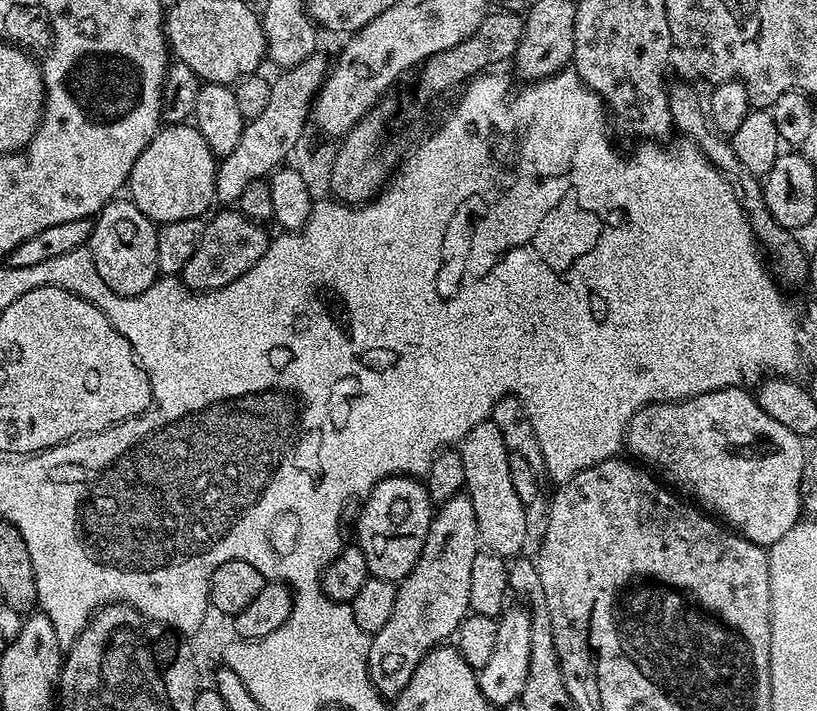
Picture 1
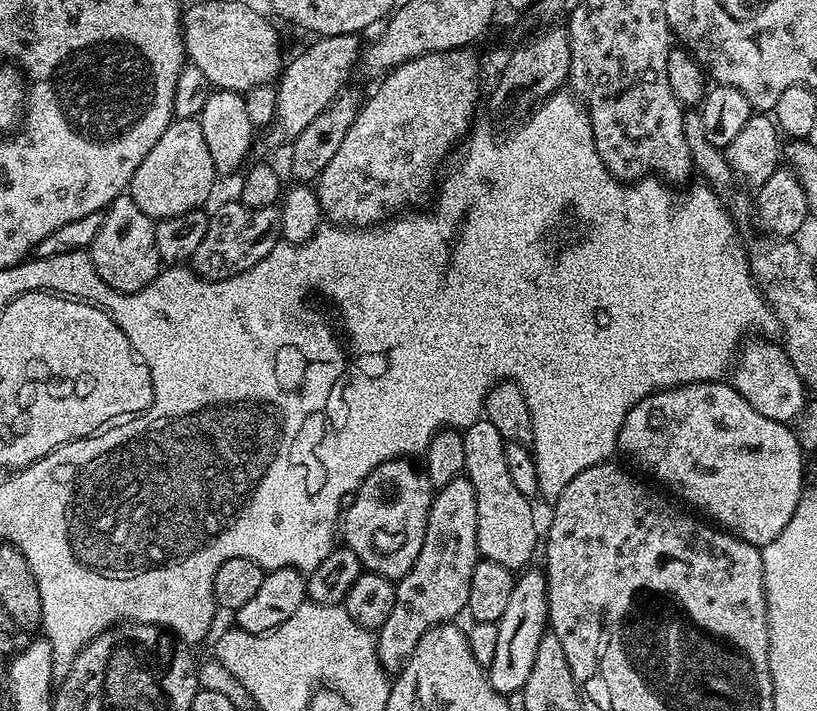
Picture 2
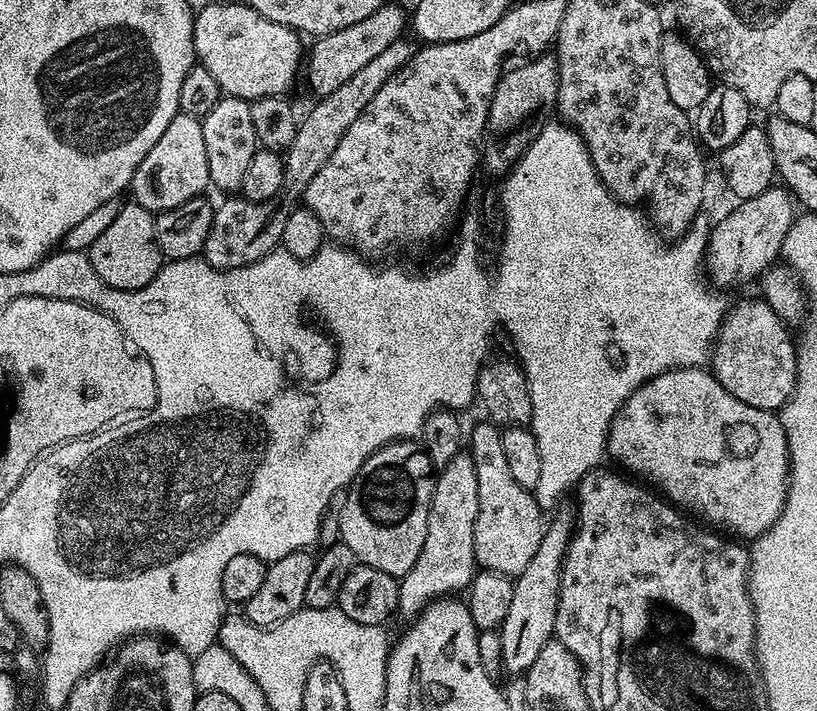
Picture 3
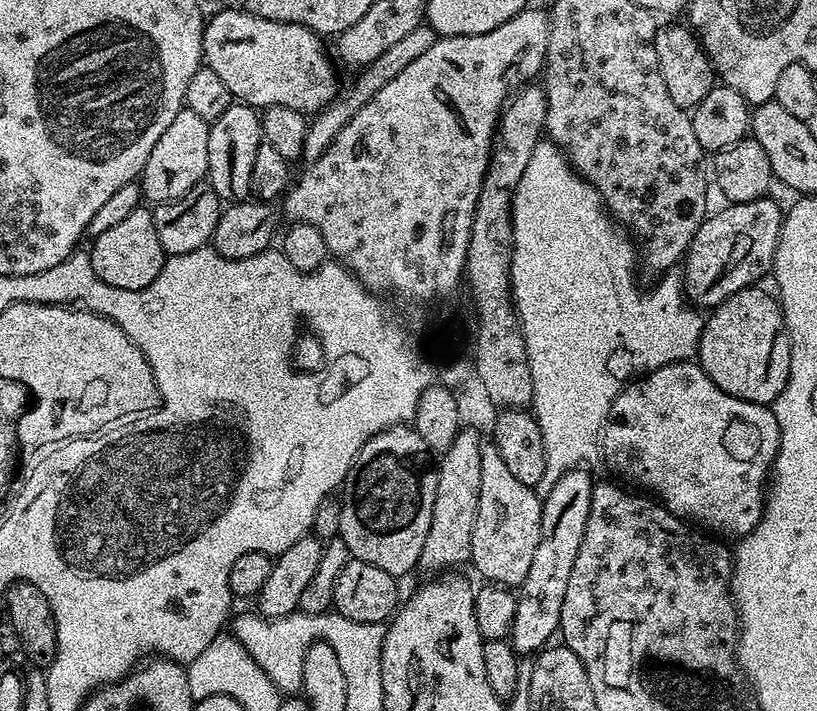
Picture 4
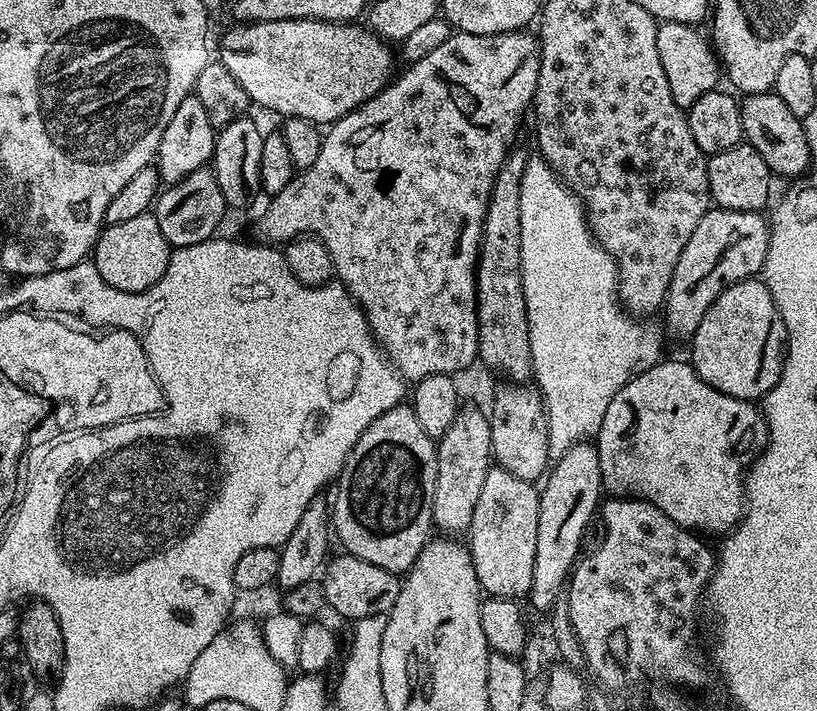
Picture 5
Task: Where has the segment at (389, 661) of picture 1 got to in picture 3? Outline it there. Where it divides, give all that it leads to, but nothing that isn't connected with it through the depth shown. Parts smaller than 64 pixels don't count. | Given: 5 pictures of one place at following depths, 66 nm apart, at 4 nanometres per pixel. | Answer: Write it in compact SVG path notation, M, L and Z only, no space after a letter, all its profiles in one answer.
M459 454L448 463L445 468L439 469L438 475L435 477L432 486L432 505L430 506L430 514L426 522L426 542L422 542L422 550L418 553L418 562L414 562L414 566L406 575L399 577L398 583L400 585L400 601L396 607L397 613L402 617L405 616L405 621L411 622L419 616L422 609L428 604L433 604L435 600L442 600L451 597L453 594L460 594L467 589L472 582L472 577L478 571L476 562L476 555L474 554L474 522L478 518L478 474L474 474L474 462L472 457L467 454Z

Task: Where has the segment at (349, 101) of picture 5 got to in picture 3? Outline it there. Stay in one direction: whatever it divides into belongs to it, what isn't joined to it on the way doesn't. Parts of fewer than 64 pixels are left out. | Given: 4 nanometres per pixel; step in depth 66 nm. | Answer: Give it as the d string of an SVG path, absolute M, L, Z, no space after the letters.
M247 2L240 4L208 4L197 11L194 16L194 46L196 59L210 74L214 74L214 82L218 82L221 93L237 96L246 101L266 98L267 96L284 96L302 72L301 37L295 31L278 22L270 22L258 14Z

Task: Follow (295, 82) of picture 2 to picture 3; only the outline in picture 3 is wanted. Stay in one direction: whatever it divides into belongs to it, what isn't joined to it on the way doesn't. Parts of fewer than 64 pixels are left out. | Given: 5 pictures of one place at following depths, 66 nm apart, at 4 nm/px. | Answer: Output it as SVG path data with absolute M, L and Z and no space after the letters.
M385 2L374 14L346 26L343 30L335 31L334 34L317 37L309 54L307 51L304 62L304 78L307 78L309 86L317 97L333 93L343 82L352 78L358 70L362 70L366 63L382 54L391 42L403 37L404 28L407 29L408 16L406 12L392 2Z

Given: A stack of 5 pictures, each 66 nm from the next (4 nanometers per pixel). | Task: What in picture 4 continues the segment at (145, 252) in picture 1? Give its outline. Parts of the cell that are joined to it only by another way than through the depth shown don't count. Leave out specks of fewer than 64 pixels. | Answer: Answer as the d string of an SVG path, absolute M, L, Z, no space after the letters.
M147 207L135 208L122 222L117 222L106 234L91 241L90 255L94 274L118 290L143 290L158 278L166 259L162 242L158 242L158 230L154 230L154 218Z

